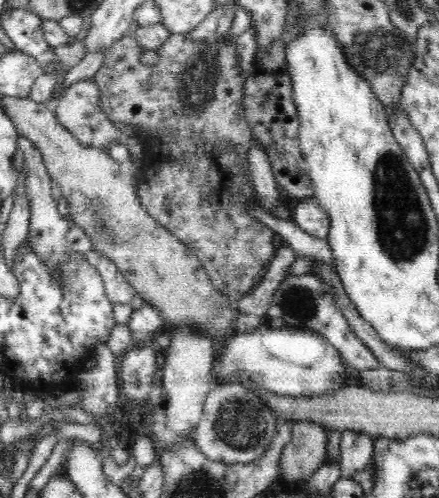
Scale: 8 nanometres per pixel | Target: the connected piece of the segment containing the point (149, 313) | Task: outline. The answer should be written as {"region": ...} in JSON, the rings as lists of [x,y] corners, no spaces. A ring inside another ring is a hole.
{"region":[[[141,305],[139,309],[133,310],[128,328],[131,330],[130,346],[138,347],[147,338],[152,338],[160,330],[165,330],[165,322],[159,310],[154,307]]]}

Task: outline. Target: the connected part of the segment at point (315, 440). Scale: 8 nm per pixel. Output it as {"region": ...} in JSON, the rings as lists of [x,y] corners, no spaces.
{"region":[[[293,422],[291,442],[280,457],[278,479],[305,482],[325,462],[329,432],[315,422]]]}

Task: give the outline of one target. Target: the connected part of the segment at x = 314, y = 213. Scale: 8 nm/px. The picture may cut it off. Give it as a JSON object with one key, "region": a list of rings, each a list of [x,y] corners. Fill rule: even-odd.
{"region":[[[314,197],[302,199],[292,210],[292,220],[312,237],[327,239],[331,225],[327,212],[316,203]]]}

